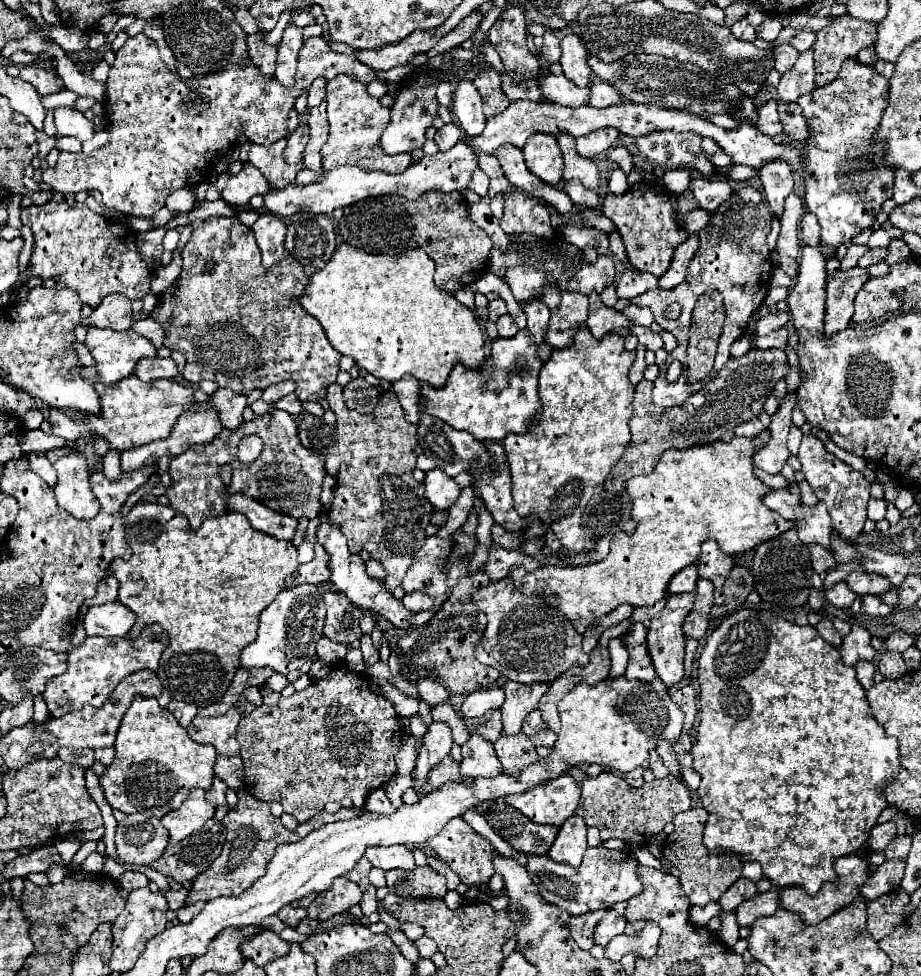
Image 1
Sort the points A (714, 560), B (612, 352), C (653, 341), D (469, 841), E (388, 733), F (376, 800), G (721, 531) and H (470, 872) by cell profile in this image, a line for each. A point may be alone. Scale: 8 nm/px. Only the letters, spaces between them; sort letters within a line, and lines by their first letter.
A
B
C
D H
E
F
G

